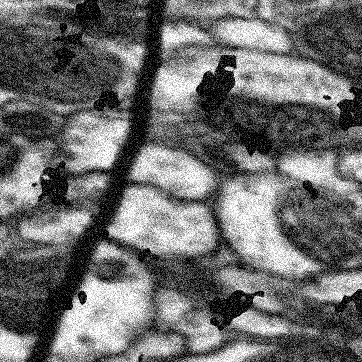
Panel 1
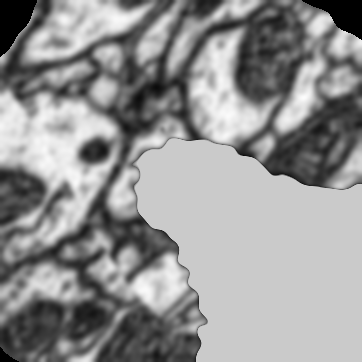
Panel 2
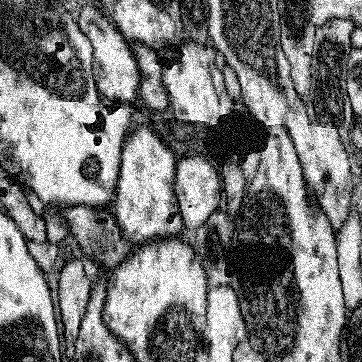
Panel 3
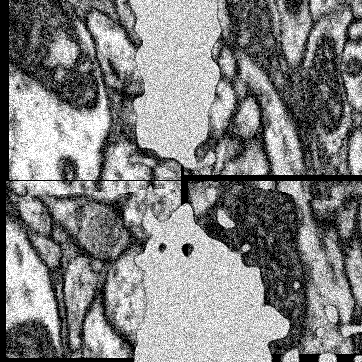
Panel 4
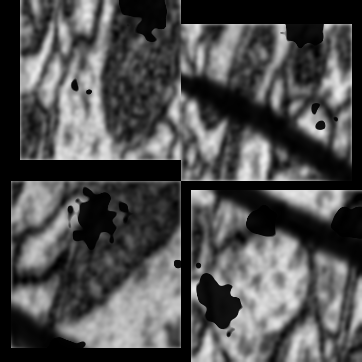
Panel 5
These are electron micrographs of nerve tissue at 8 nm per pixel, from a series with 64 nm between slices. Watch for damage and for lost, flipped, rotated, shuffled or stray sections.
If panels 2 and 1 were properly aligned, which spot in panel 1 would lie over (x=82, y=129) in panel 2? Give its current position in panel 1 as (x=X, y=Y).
(x=120, y=295)

